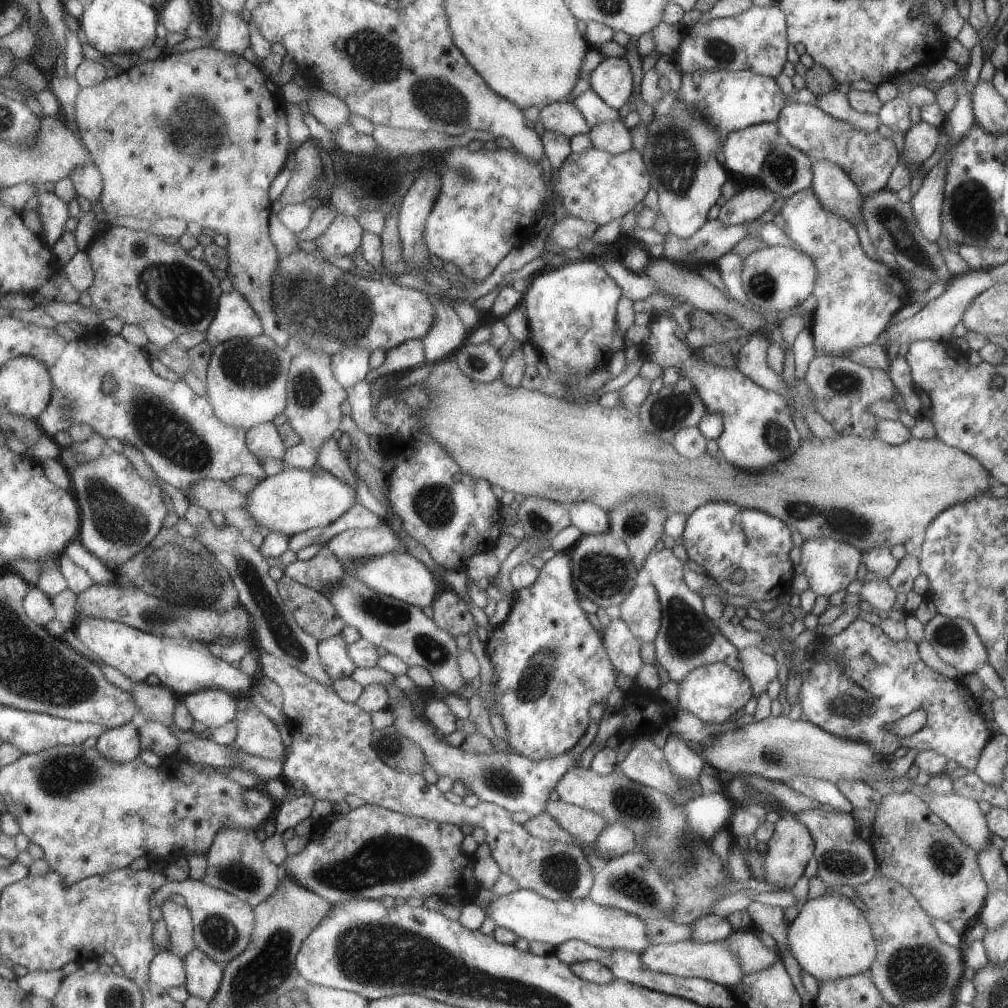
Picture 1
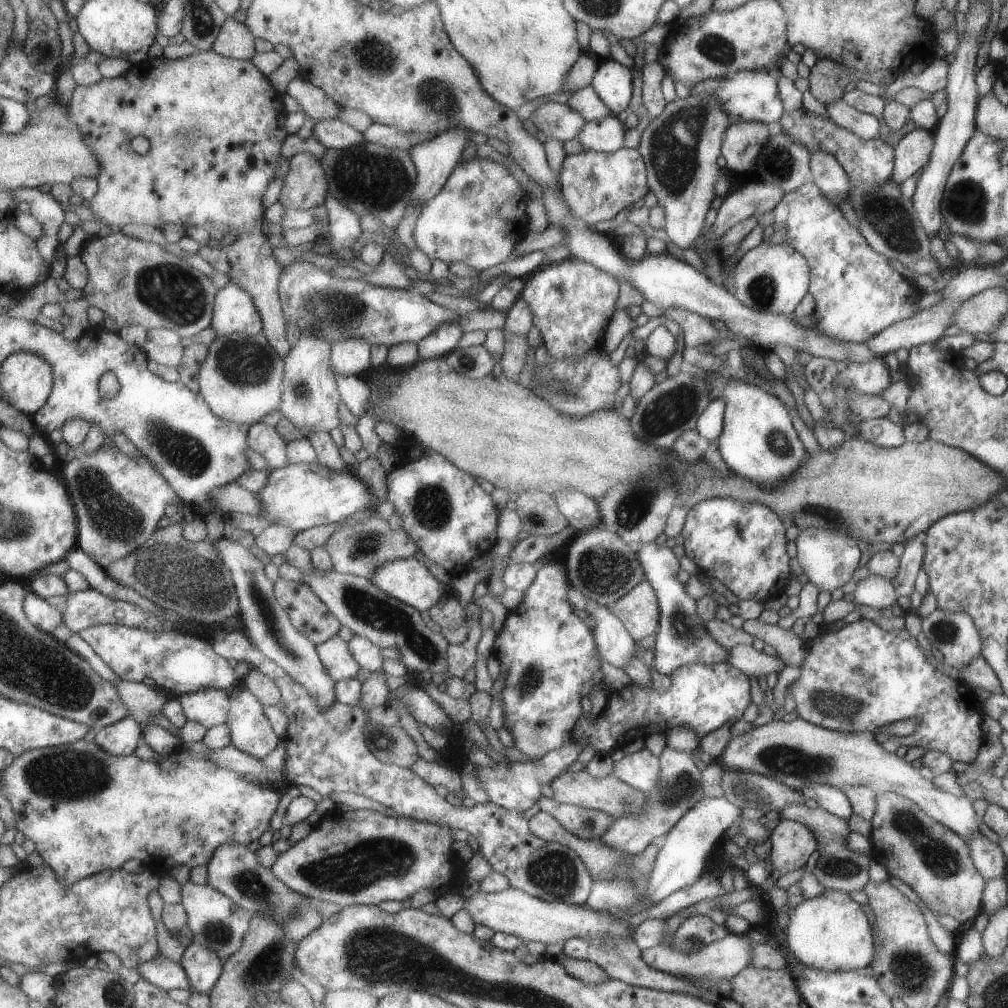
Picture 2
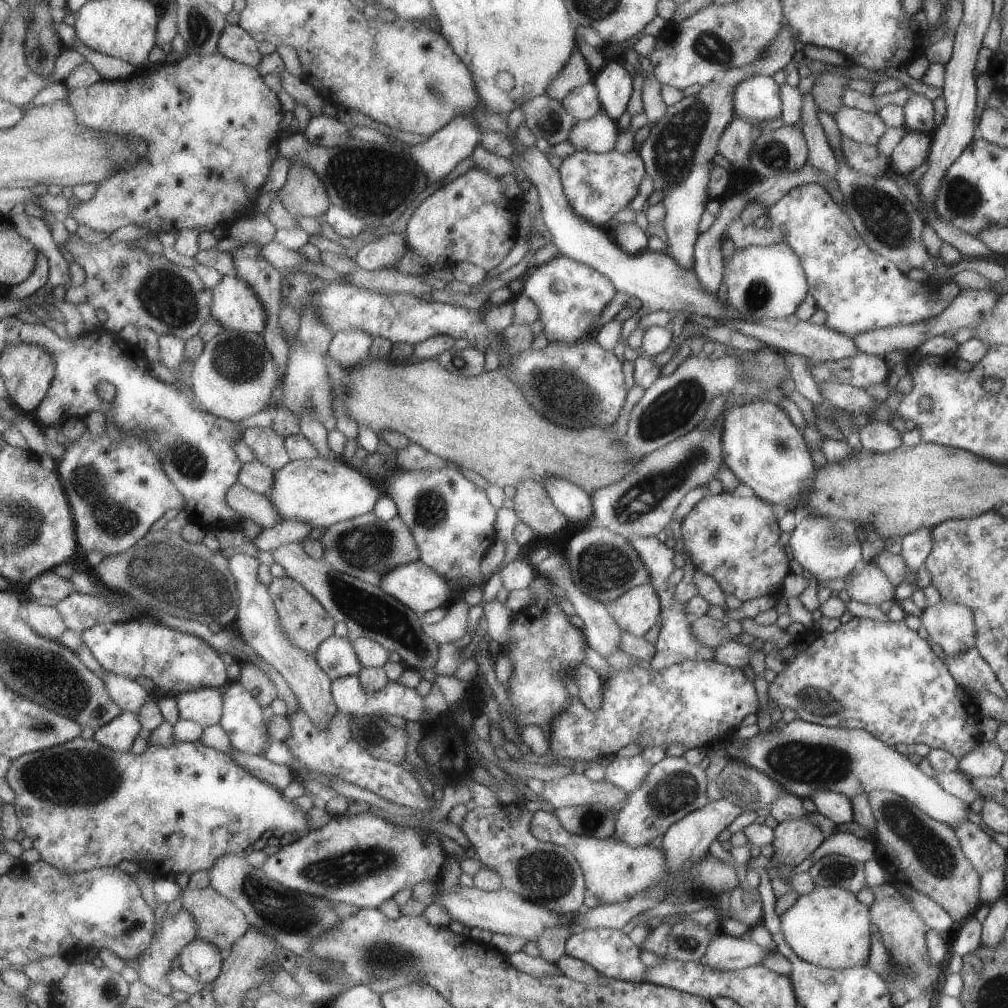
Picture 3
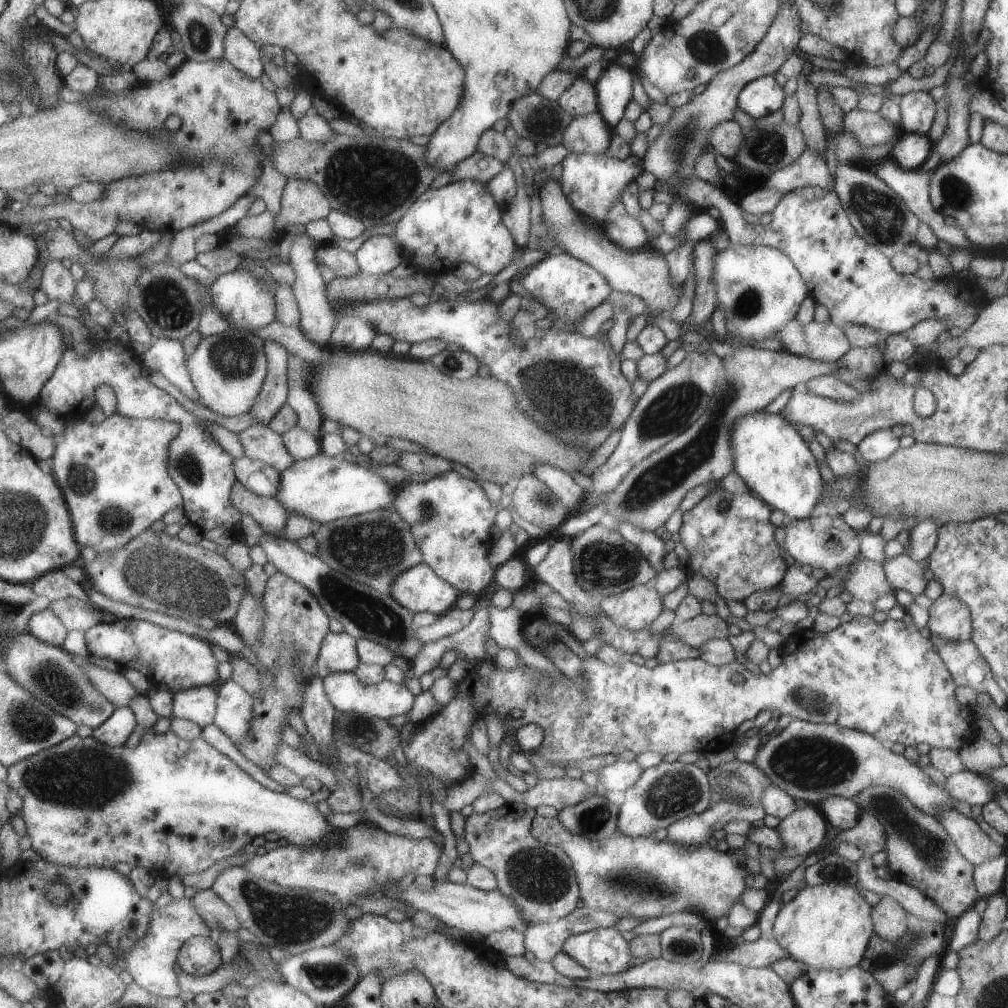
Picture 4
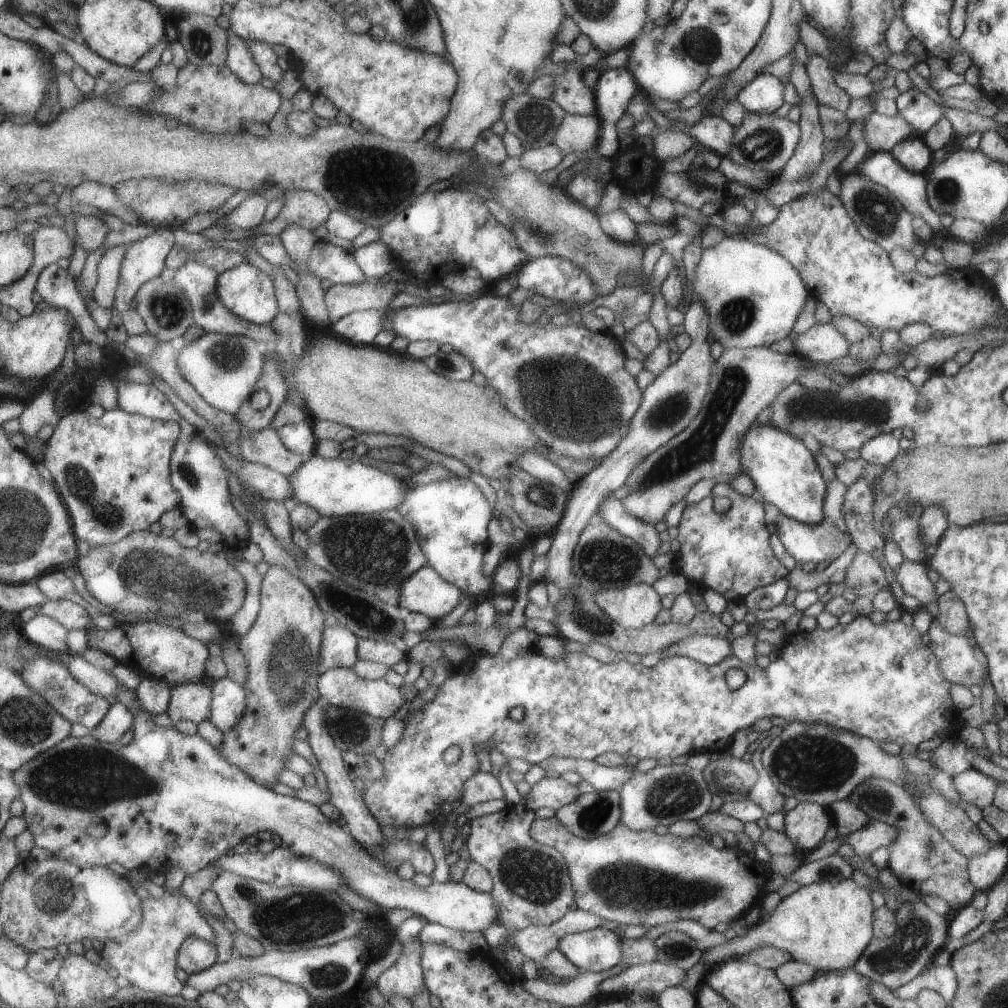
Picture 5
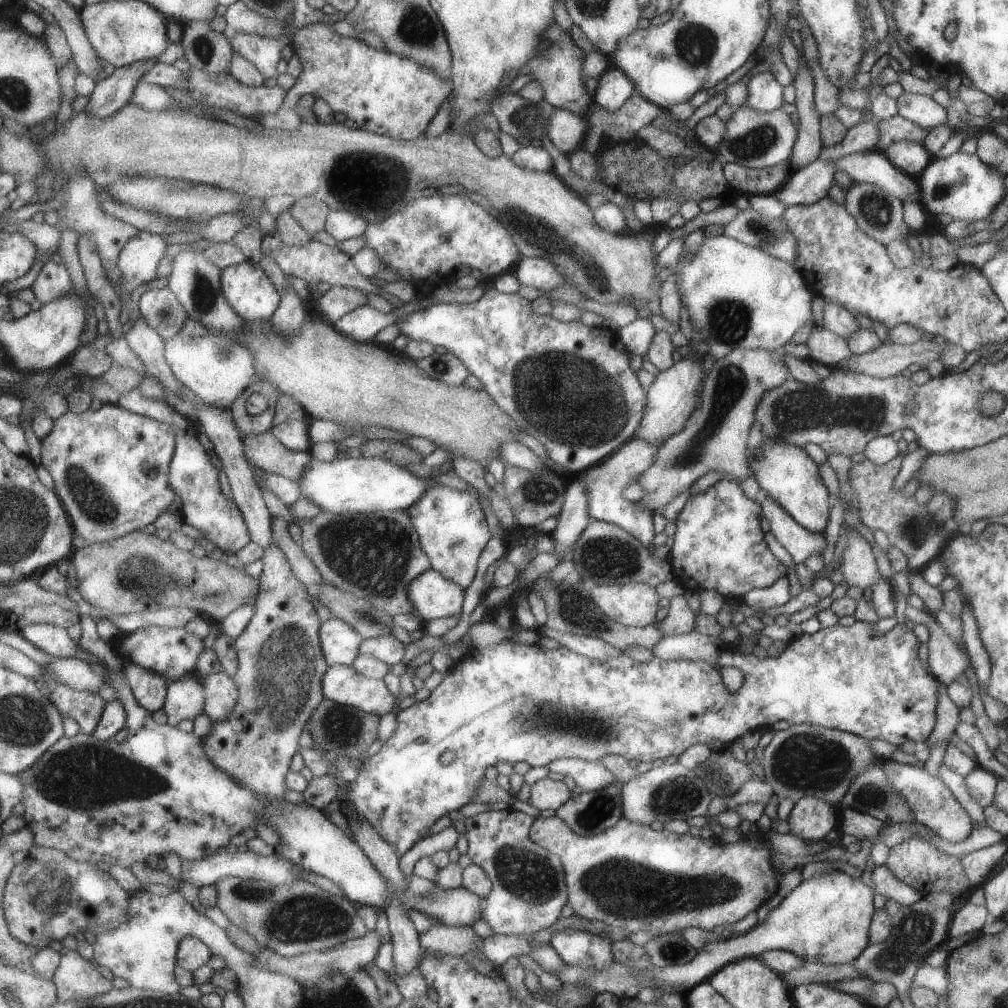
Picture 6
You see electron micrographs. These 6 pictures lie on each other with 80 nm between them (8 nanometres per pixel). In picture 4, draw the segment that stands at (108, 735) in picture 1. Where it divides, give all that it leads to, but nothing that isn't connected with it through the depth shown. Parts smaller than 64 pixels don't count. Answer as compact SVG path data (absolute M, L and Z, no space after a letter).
M118 707L107 722L94 729L92 736L114 747L126 746L138 724L137 715L131 707Z

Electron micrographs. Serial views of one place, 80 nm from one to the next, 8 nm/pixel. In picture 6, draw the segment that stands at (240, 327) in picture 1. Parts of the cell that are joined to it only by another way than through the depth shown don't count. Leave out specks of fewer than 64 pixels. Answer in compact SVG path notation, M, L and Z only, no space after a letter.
M250 260L223 270L222 287L231 306L245 321L251 323L271 320L282 301L282 294L275 286L270 275L266 273L261 265L254 264Z

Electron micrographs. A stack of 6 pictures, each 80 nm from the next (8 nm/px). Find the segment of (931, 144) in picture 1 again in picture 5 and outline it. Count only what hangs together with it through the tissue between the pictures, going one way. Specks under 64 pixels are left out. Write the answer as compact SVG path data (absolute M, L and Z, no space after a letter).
M921 136L907 137L891 150L893 158L914 173L923 173L931 165L932 152Z

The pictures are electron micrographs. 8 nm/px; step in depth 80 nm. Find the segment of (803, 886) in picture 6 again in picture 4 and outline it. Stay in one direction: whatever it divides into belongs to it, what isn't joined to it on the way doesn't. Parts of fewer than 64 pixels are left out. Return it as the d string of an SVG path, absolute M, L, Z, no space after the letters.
M836 884L806 885L777 911L772 932L789 957L816 969L857 967L872 929L871 906L858 888Z

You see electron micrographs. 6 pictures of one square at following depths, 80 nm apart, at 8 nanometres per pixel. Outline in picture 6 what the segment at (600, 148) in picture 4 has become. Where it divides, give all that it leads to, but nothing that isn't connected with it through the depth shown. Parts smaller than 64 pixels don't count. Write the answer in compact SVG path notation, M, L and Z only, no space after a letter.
M556 109L549 117L546 136L566 156L581 148L588 124L574 112Z

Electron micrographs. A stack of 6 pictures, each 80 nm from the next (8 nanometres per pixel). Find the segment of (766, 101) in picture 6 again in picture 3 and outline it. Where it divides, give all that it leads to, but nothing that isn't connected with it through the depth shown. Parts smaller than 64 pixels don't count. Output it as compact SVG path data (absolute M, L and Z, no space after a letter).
M755 75L738 82L732 90L733 114L752 122L775 120L782 113L779 85L771 75Z

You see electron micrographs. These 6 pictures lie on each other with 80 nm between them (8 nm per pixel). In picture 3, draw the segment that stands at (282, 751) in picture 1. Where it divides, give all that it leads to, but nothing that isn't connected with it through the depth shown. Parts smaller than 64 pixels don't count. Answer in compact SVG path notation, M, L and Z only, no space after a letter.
M230 682L224 689L223 728L240 751L263 755L272 740L265 716L266 708L241 684Z

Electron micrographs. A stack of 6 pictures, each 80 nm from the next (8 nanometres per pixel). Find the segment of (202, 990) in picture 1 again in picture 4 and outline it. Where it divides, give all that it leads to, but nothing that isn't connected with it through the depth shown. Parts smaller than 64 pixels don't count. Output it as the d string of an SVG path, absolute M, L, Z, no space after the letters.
M194 936L183 945L178 958L180 968L193 976L212 975L224 963L215 936Z

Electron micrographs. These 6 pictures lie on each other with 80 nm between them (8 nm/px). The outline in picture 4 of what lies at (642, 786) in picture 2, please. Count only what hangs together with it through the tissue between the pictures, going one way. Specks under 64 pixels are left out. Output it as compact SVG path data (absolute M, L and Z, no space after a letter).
M617 759L613 764L597 770L598 784L605 790L620 791L622 794L641 776L643 769L635 761Z

